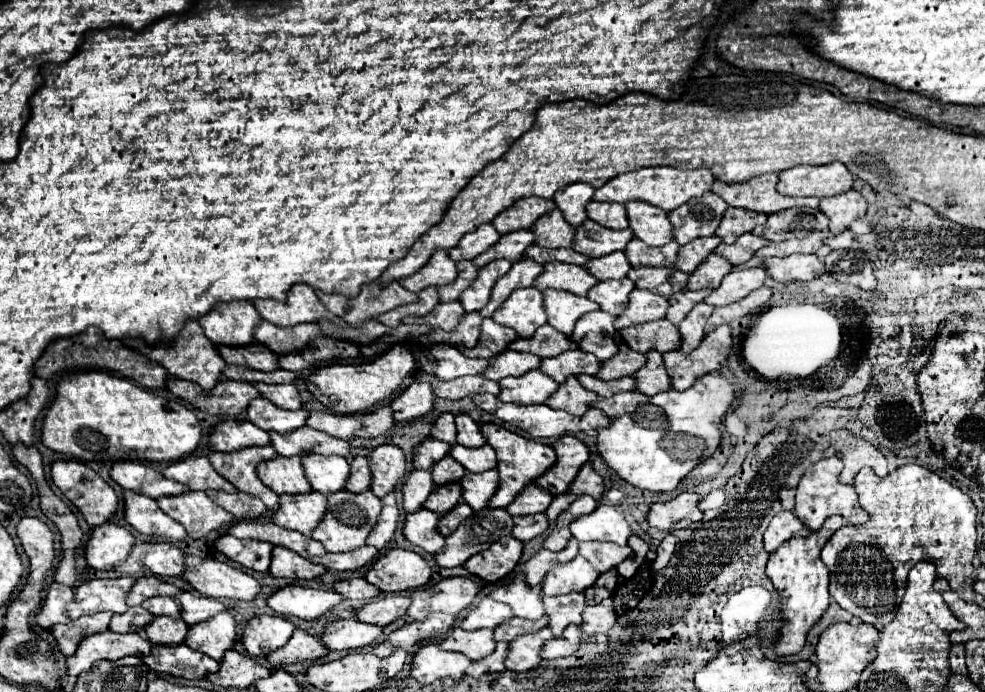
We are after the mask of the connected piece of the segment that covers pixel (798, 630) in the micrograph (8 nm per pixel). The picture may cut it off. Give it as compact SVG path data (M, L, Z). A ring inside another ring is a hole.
M832 515L824 521L824 525L818 531L812 531L808 537L794 537L794 539L782 543L774 553L770 553L770 559L766 565L766 575L770 577L776 591L780 593L778 605L780 605L782 617L786 621L780 641L776 643L778 655L798 653L806 641L806 633L824 615L824 611L830 605L828 569L820 561L820 549L834 535L834 531L840 529L842 525L844 525L844 519L840 515Z

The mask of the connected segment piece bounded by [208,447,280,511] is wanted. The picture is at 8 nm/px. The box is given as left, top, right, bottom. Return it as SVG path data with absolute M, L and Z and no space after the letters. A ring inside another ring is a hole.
M250 447L250 449L240 449L234 453L210 453L208 459L212 463L212 467L224 477L228 479L238 491L242 493L250 493L258 499L262 499L262 503L270 509L270 511L278 511L278 495L268 489L266 485L262 485L262 481L256 475L256 467L262 461L270 461L278 457L278 453L274 451L274 447Z

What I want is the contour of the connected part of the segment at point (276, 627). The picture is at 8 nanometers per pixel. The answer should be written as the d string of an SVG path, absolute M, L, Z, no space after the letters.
M258 615L248 621L244 635L242 635L242 643L250 655L266 657L272 651L286 645L294 629L296 627L286 617Z

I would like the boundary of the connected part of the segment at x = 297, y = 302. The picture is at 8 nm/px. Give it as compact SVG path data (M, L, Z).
M294 285L288 293L288 299L282 303L282 301L274 301L274 299L256 299L254 301L254 307L258 309L258 313L278 325L278 327L296 327L300 323L318 323L322 319L328 319L328 321L334 321L334 323L342 323L342 325L348 325L346 321L342 321L340 317L332 315L316 297L316 291L310 287L310 285Z

